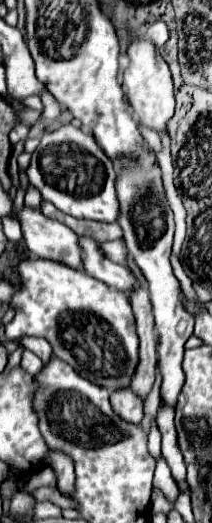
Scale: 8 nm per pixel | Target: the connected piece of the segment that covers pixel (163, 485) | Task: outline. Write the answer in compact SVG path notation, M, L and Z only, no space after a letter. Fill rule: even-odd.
M157 457L157 467L155 467L155 475L153 475L153 487L157 487L165 495L165 499L169 499L171 503L175 503L177 497L179 497L177 485L173 483L173 477L169 475L169 467L167 467L163 457Z

